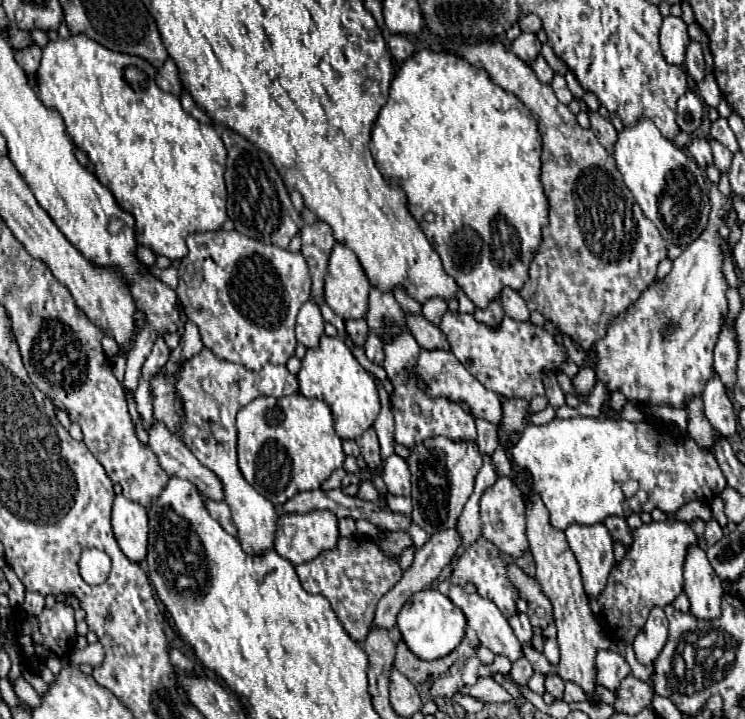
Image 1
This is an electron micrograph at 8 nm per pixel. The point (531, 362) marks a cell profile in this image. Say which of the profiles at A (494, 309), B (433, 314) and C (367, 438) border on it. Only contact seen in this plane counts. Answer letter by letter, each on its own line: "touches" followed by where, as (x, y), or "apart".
A: touches (485, 324)
B: touches (441, 316)
C: apart

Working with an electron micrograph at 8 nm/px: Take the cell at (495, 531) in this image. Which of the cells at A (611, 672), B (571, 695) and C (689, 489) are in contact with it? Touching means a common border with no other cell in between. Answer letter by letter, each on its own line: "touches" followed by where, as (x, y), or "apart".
A: apart
B: apart
C: touches (518, 487)

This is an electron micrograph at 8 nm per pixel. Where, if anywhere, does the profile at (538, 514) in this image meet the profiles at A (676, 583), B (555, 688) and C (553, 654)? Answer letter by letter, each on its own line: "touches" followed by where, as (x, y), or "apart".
A: touches (597, 620)
B: touches (556, 675)
C: touches (559, 655)

